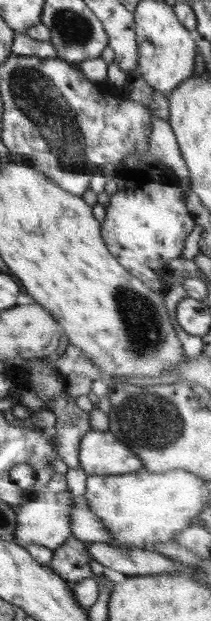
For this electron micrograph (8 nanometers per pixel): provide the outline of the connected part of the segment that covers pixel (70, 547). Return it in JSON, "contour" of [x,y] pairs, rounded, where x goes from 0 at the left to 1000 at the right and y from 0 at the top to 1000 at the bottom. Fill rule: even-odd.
{"contour":[[[336,865],[251,887],[246,902],[223,910],[284,931],[346,940],[403,931],[450,931],[427,916],[427,902],[398,874]]]}

